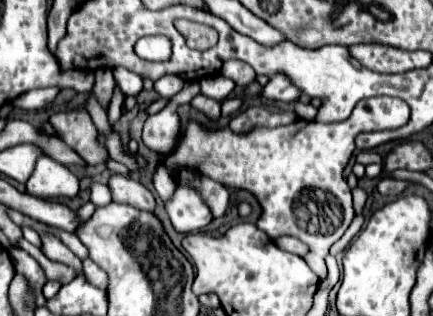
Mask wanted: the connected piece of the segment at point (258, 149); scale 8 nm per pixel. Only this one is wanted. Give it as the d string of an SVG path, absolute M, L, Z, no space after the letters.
M378 96L378 98L368 98L368 100L358 102L350 118L342 122L330 122L330 124L298 118L288 126L276 126L276 128L254 126L248 132L232 132L228 126L208 128L198 120L188 120L184 138L180 140L172 156L168 156L166 166L170 170L178 170L190 162L198 162L198 158L202 156L202 170L206 170L206 174L212 180L230 184L232 188L250 190L262 204L262 216L256 222L256 226L264 230L272 240L280 236L294 236L306 242L310 246L310 252L304 258L310 264L310 268L318 274L318 278L324 280L326 278L324 256L328 254L330 246L342 238L352 218L356 216L354 206L352 206L352 192L342 176L348 160L352 158L356 150L356 144L354 144L356 136L366 130L396 130L404 126L408 118L410 118L410 108L406 102L398 98L390 98L390 96Z

